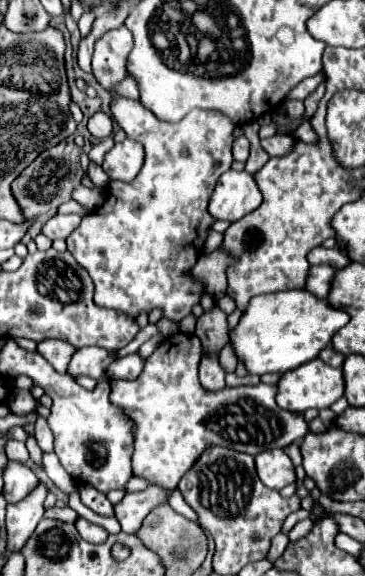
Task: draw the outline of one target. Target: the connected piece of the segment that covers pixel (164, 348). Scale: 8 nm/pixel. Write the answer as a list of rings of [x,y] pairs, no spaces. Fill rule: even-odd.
[[[177,333],[159,343],[135,381],[111,381],[109,401],[133,421],[133,475],[143,477],[149,485],[175,489],[179,479],[211,445],[257,455],[271,447],[283,449],[309,431],[301,413],[289,413],[275,403],[277,385],[227,385],[219,391],[201,387],[197,377],[199,359],[199,337]]]

